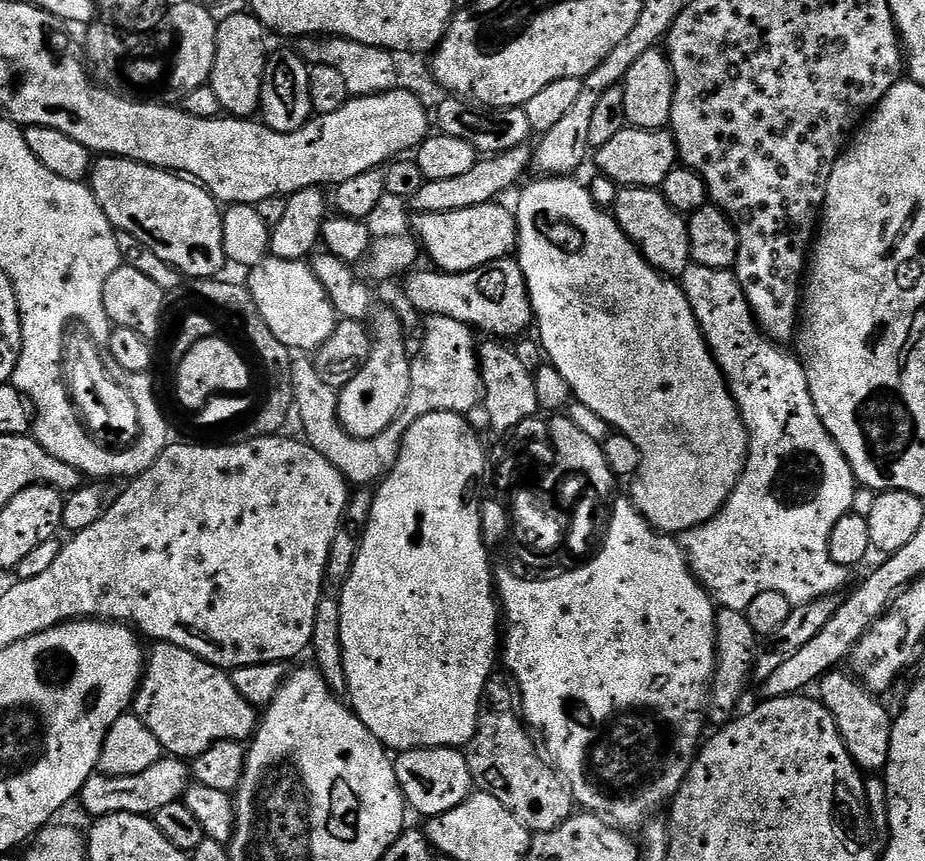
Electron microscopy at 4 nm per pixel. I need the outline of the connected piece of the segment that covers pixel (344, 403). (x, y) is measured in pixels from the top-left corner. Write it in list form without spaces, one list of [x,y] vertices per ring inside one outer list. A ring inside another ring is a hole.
[[[388,308],[385,312],[377,311],[371,321],[372,352],[368,360],[360,368],[359,374],[349,382],[348,387],[339,389],[339,414],[341,421],[348,422],[352,412],[348,407],[351,404],[364,403],[364,412],[372,416],[377,429],[392,424],[392,419],[406,402],[412,387],[410,386],[410,370],[412,360],[408,356],[408,348],[404,345],[404,324],[394,309]],[[373,323],[373,324],[372,324]],[[376,331],[376,332],[375,332]]]

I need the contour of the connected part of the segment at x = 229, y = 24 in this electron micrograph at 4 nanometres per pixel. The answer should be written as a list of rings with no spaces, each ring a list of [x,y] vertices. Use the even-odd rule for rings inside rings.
[[[247,11],[226,18],[216,30],[216,57],[210,77],[210,86],[218,97],[221,113],[232,118],[252,118],[260,111],[262,78],[266,70],[269,49],[264,49],[266,29]]]

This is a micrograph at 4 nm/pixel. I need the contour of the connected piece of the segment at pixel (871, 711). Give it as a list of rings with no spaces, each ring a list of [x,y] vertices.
[[[833,670],[820,677],[818,681],[818,699],[823,704],[824,709],[836,719],[836,725],[840,731],[842,742],[850,754],[850,758],[856,764],[857,768],[868,774],[879,773],[886,765],[890,758],[890,738],[892,737],[893,713],[888,713],[882,705],[879,704],[877,697],[869,692],[855,676],[844,670]]]

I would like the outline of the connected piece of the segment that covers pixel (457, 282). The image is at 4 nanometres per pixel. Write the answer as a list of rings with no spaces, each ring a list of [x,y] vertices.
[[[515,259],[495,260],[459,274],[439,270],[420,271],[413,271],[407,277],[409,280],[404,292],[409,302],[423,314],[460,320],[477,333],[488,332],[484,334],[492,338],[520,338],[529,331],[527,328],[533,327],[534,317],[526,278]]]

